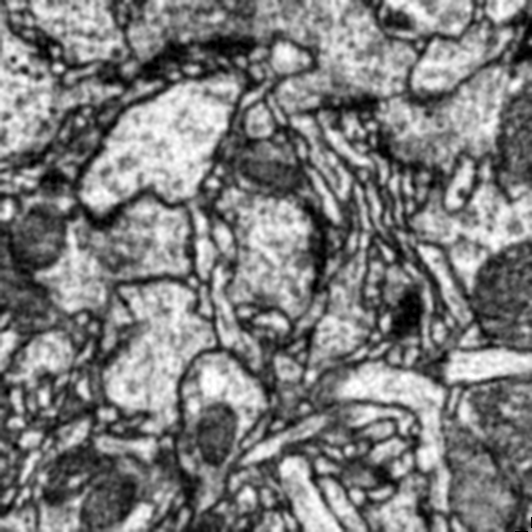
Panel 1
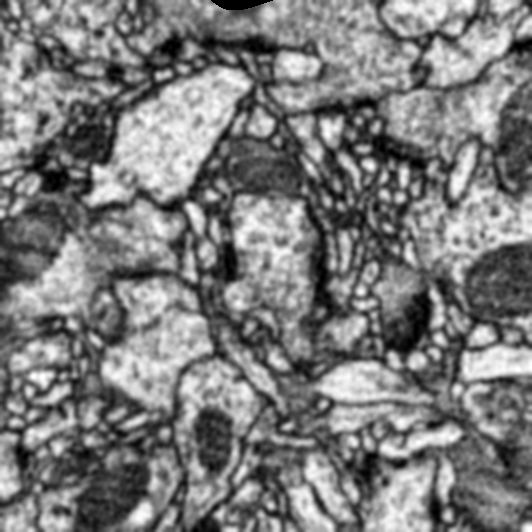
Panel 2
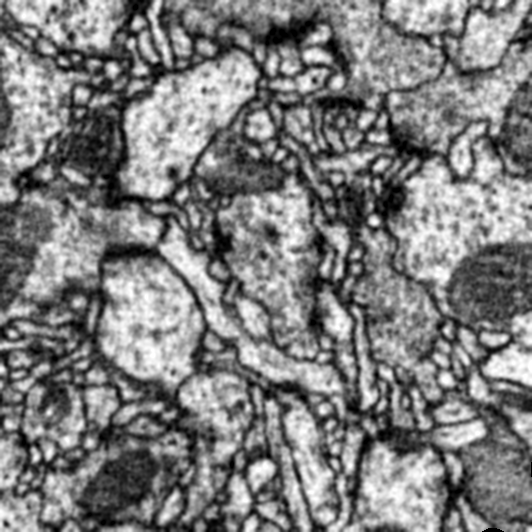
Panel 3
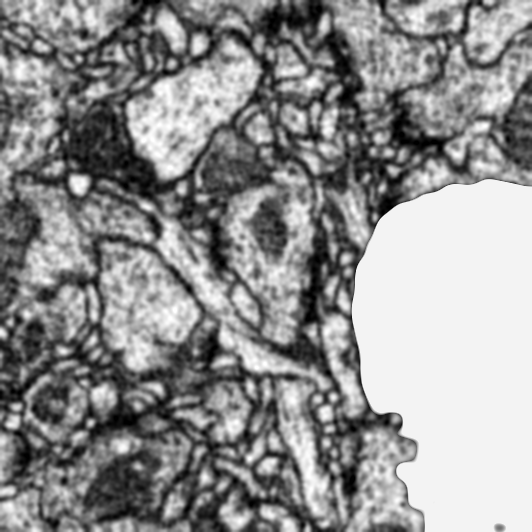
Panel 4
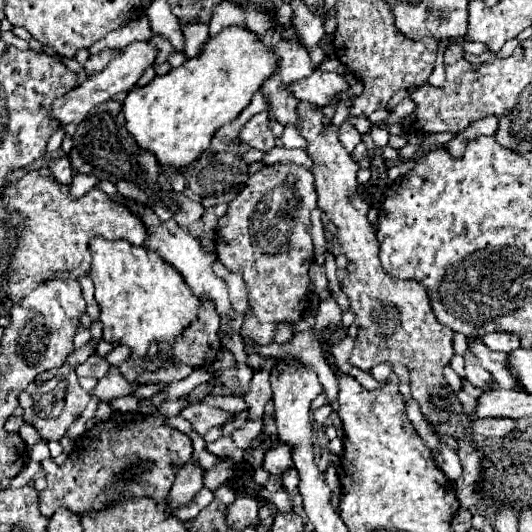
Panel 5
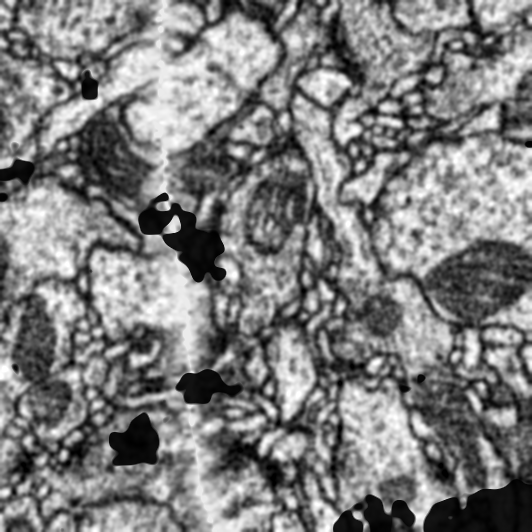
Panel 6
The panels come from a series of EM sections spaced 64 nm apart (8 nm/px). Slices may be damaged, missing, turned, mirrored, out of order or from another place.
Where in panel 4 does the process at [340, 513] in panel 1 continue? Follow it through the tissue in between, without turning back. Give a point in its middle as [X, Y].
[296, 423]

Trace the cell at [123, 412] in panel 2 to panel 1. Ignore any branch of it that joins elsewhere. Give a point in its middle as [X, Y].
[106, 414]

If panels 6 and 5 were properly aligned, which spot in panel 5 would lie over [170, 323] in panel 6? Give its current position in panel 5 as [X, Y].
[165, 316]

